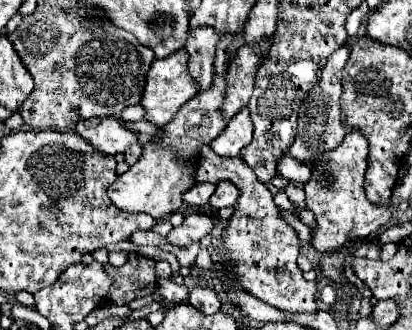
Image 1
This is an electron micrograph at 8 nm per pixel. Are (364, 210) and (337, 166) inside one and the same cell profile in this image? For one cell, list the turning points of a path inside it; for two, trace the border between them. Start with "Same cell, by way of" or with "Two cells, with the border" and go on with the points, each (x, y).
Same cell, by way of (361, 200), (353, 187)

